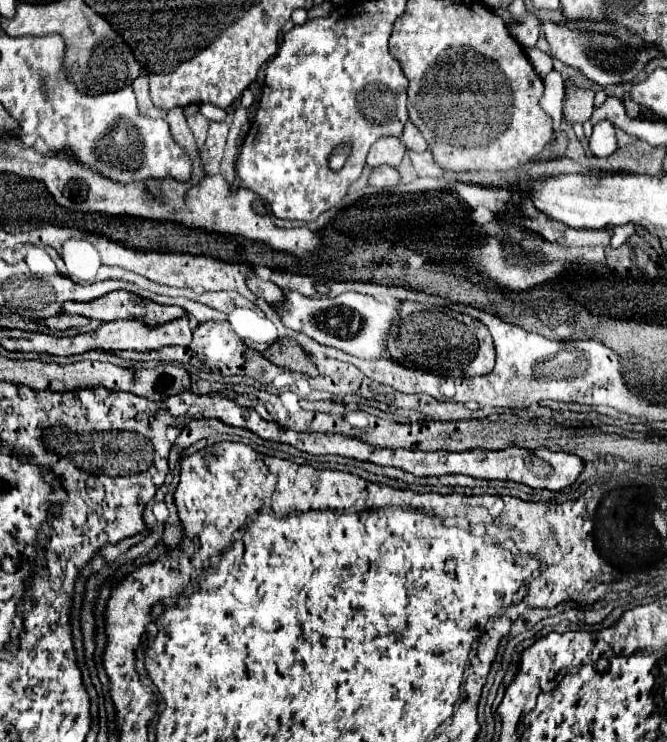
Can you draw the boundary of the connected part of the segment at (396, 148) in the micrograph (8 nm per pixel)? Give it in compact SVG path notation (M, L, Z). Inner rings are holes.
M379 138L369 154L367 154L367 166L369 168L375 168L375 166L381 166L381 164L387 164L387 166L399 166L399 162L403 160L405 156L405 150L403 148L403 142L399 138Z

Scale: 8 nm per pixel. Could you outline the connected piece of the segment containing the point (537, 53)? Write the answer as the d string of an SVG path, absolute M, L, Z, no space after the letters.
M527 48L527 50L525 50L525 56L529 58L529 62L533 64L535 72L537 72L541 78L545 78L545 76L551 72L551 56L549 56L549 54L541 52L539 48Z

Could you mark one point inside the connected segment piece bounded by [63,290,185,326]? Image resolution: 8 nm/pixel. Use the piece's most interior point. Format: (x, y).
(116, 305)

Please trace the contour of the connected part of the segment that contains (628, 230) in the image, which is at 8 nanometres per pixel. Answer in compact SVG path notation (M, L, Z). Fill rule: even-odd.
M615 226L611 230L611 246L619 248L621 244L627 242L627 238L635 232L635 226Z

